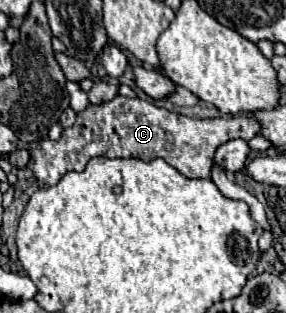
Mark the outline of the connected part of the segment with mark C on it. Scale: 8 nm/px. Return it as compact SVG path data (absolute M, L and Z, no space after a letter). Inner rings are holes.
M116 96L110 102L88 106L76 114L72 128L66 128L60 140L42 140L32 150L34 156L34 176L46 186L56 186L66 172L82 172L86 162L94 156L106 158L140 158L144 162L162 158L174 166L186 178L210 178L212 156L216 148L228 140L242 138L250 140L258 134L260 126L250 116L232 116L232 118L212 118L196 120L186 118L166 108L158 108L152 102L140 98Z

